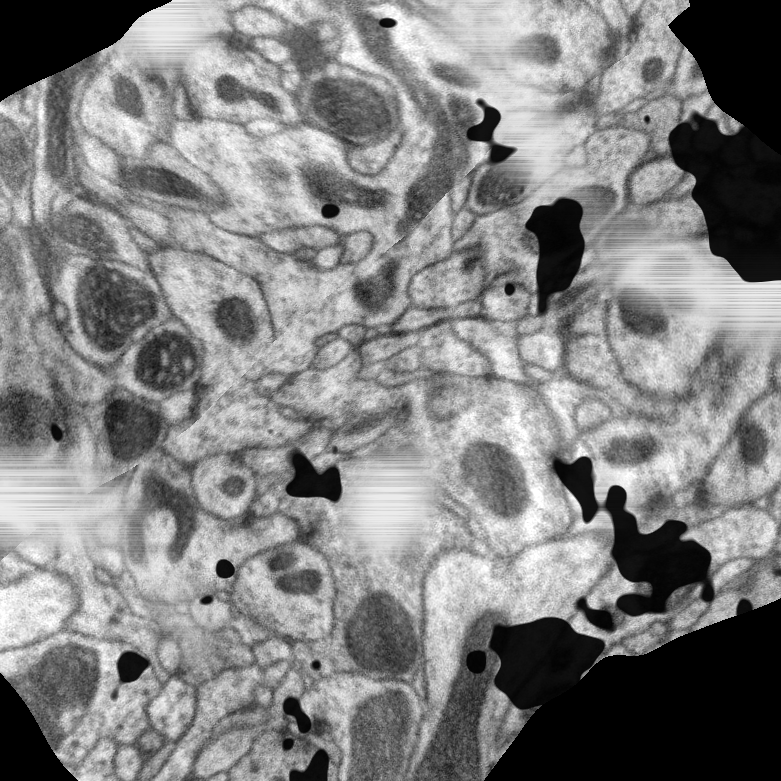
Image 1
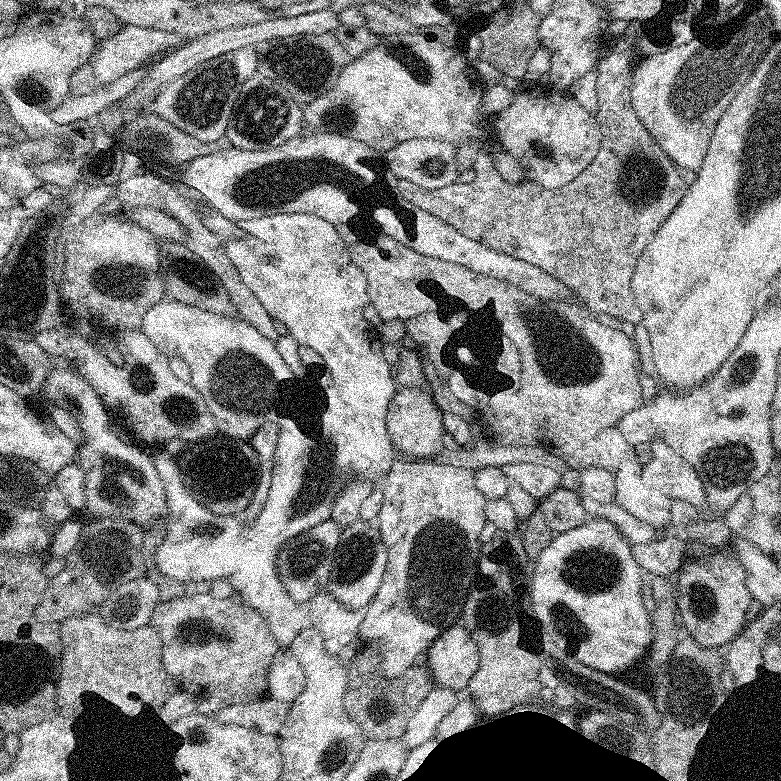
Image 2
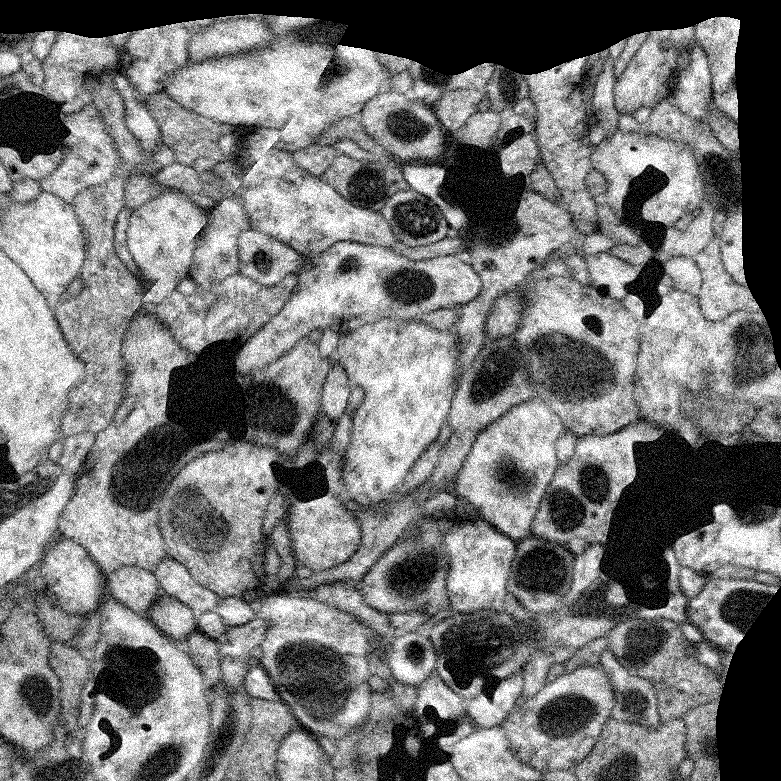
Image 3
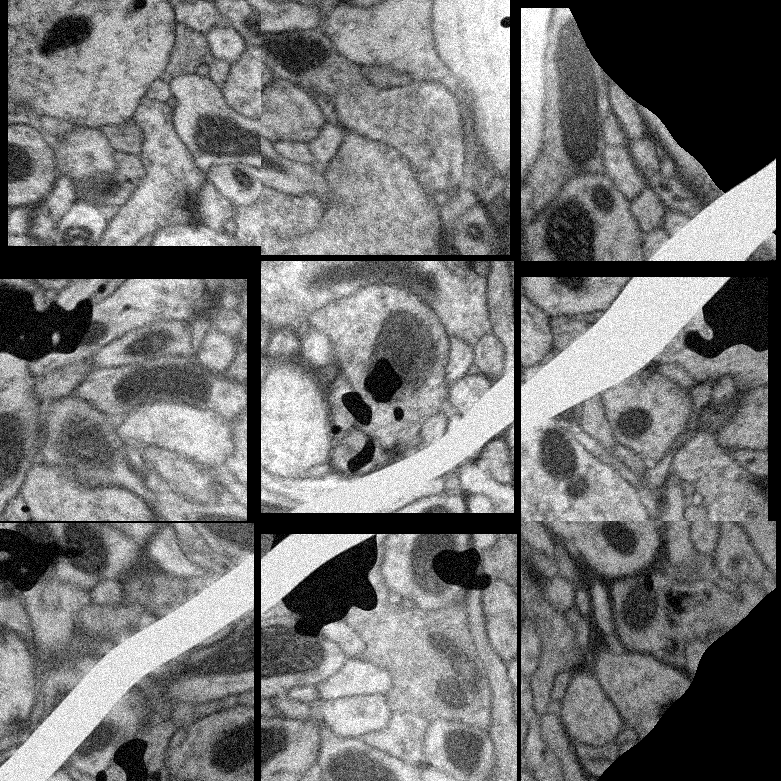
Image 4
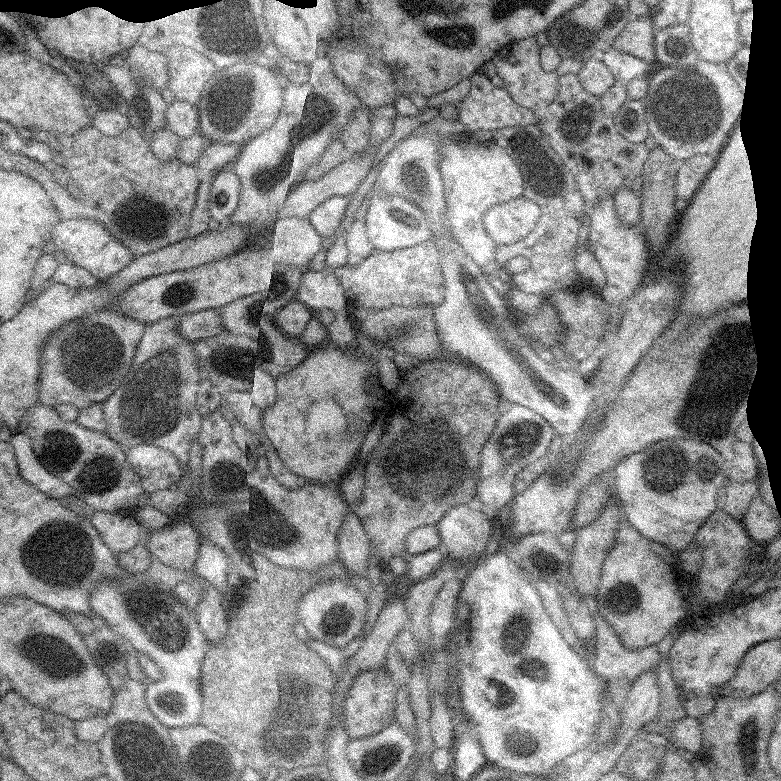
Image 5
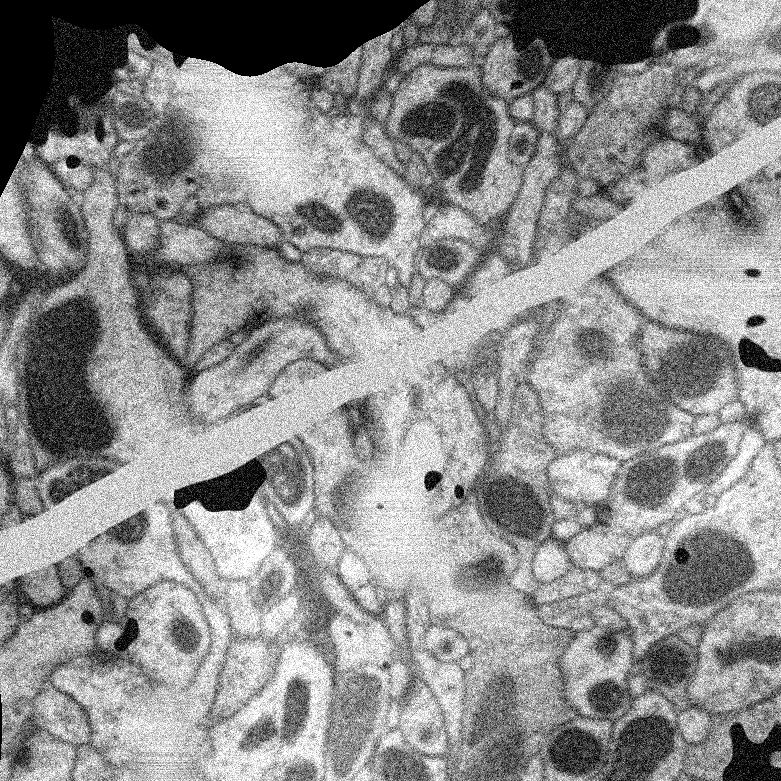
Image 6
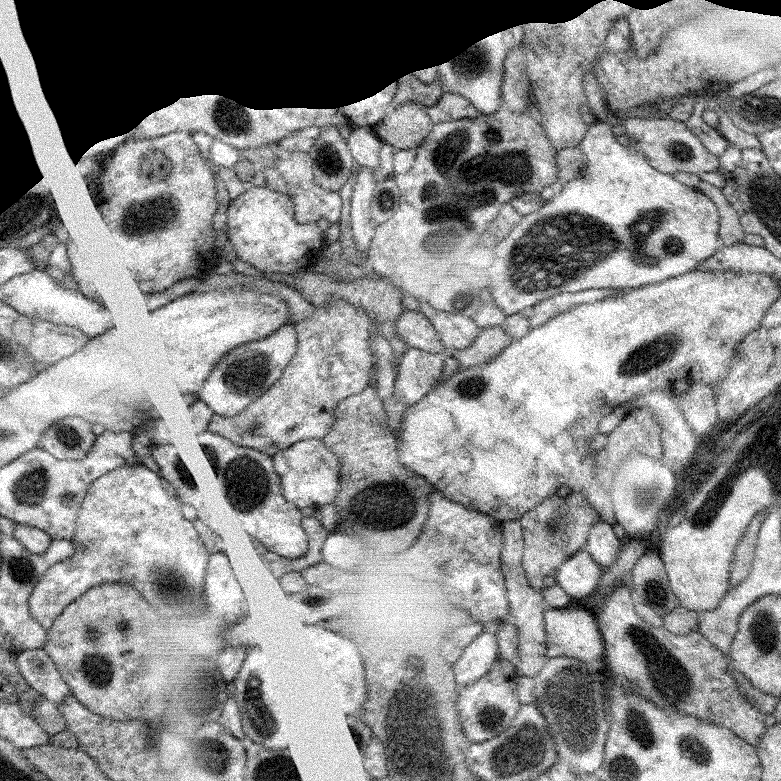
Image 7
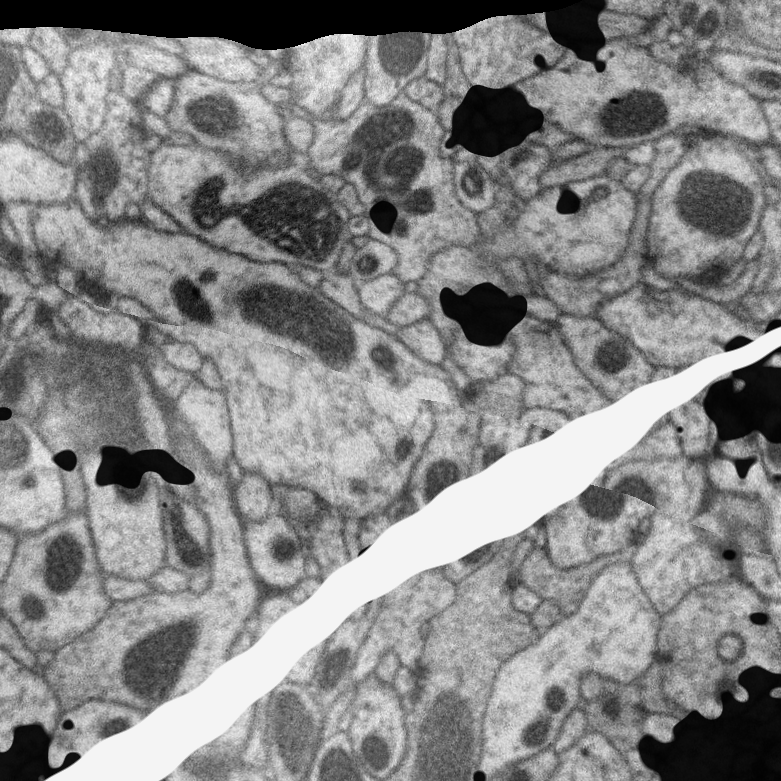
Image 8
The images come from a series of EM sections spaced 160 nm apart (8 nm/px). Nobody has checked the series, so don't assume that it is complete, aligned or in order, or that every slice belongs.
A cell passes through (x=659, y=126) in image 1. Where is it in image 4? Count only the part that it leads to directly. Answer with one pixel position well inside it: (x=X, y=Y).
(x=437, y=665)

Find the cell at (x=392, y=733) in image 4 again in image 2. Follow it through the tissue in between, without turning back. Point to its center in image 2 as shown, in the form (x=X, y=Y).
(x=263, y=716)

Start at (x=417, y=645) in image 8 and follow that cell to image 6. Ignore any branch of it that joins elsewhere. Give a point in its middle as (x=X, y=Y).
(x=454, y=563)

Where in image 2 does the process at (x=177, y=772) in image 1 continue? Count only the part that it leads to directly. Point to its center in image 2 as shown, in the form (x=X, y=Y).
(x=576, y=35)

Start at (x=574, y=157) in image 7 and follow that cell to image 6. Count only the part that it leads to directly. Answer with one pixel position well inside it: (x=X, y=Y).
(x=373, y=136)

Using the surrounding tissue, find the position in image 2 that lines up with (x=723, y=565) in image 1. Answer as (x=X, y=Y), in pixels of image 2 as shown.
(x=740, y=523)

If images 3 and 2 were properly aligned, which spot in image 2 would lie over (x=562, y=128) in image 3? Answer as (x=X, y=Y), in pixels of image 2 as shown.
(x=118, y=15)

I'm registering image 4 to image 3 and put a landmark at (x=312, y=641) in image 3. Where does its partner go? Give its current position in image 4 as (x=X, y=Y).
(x=409, y=544)

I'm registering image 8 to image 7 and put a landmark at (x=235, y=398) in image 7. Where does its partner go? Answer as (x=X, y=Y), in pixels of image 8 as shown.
(x=619, y=371)

